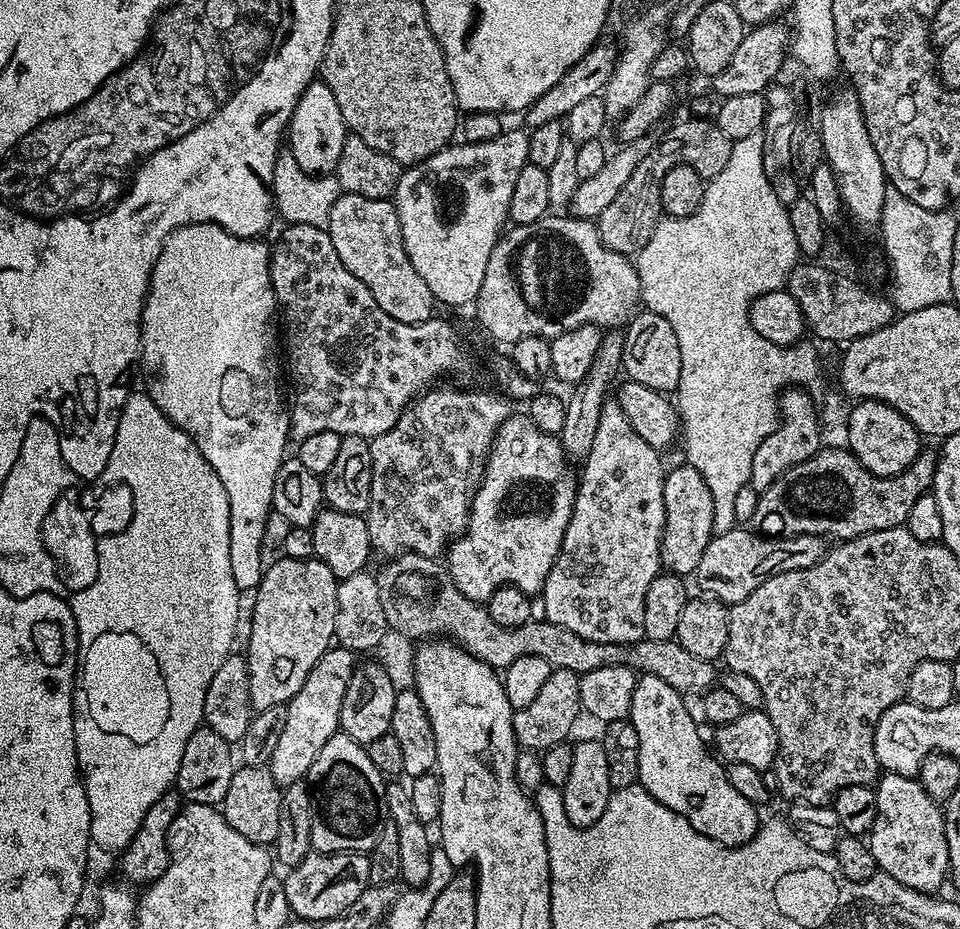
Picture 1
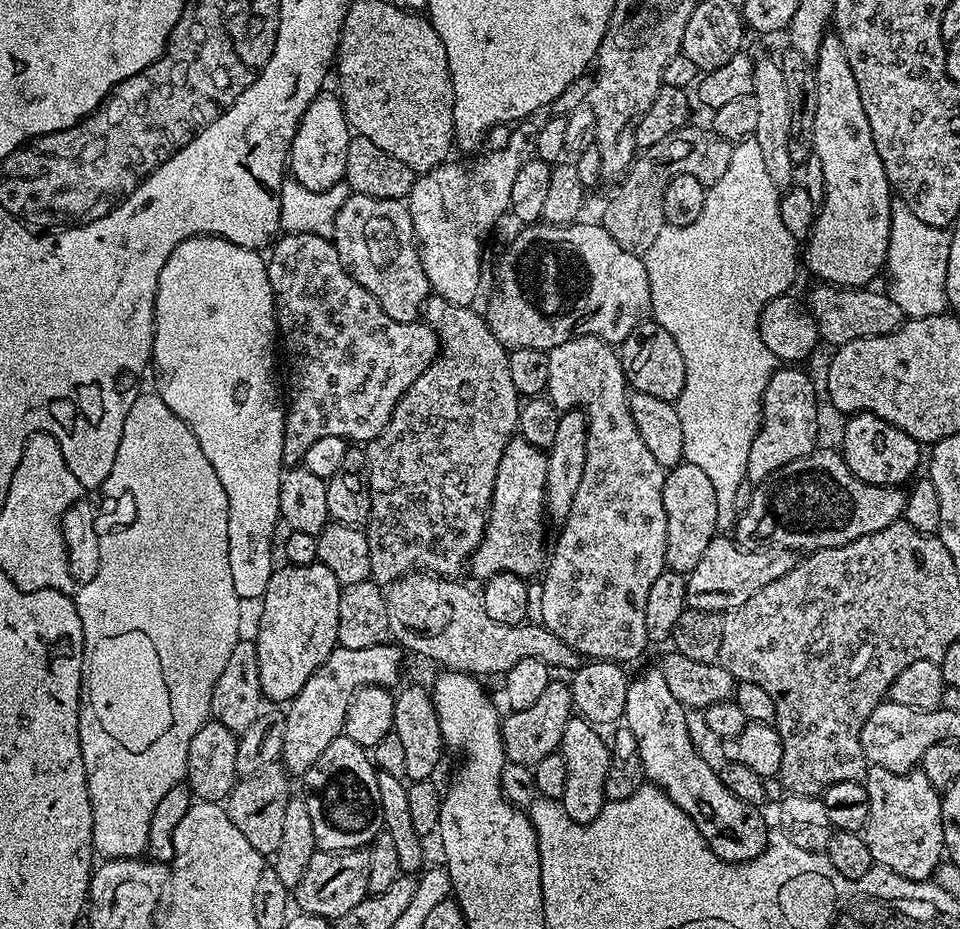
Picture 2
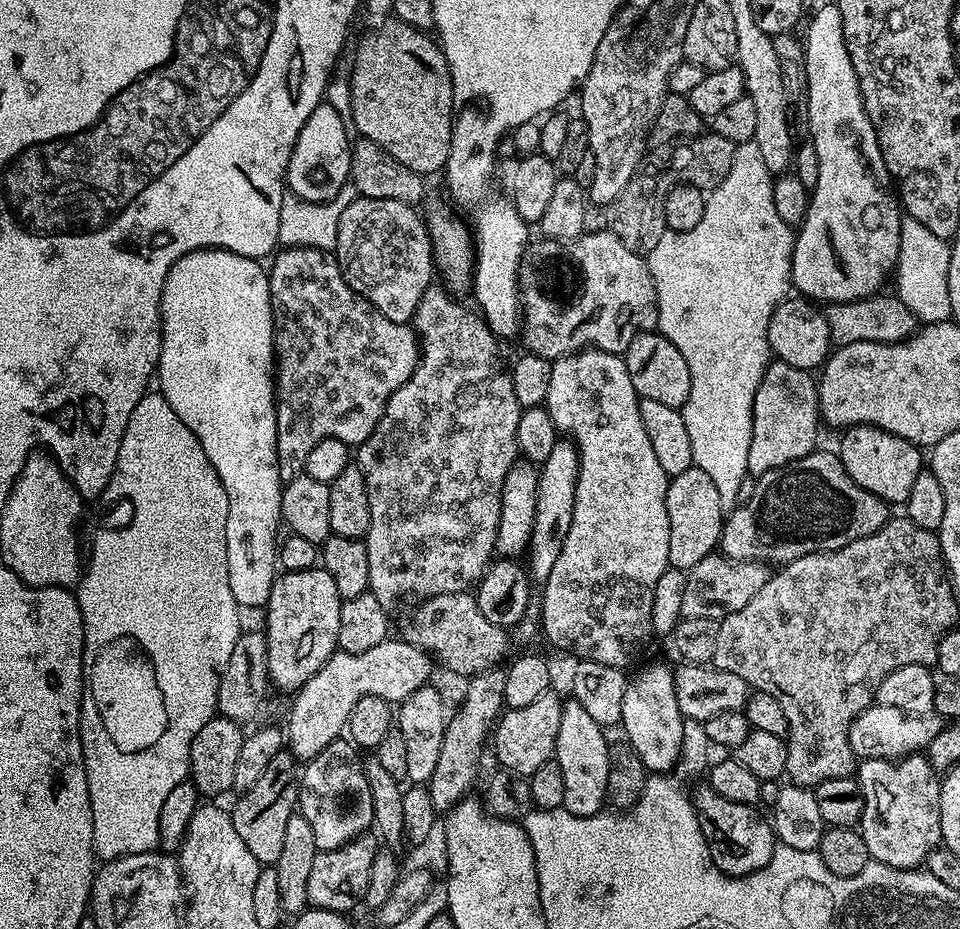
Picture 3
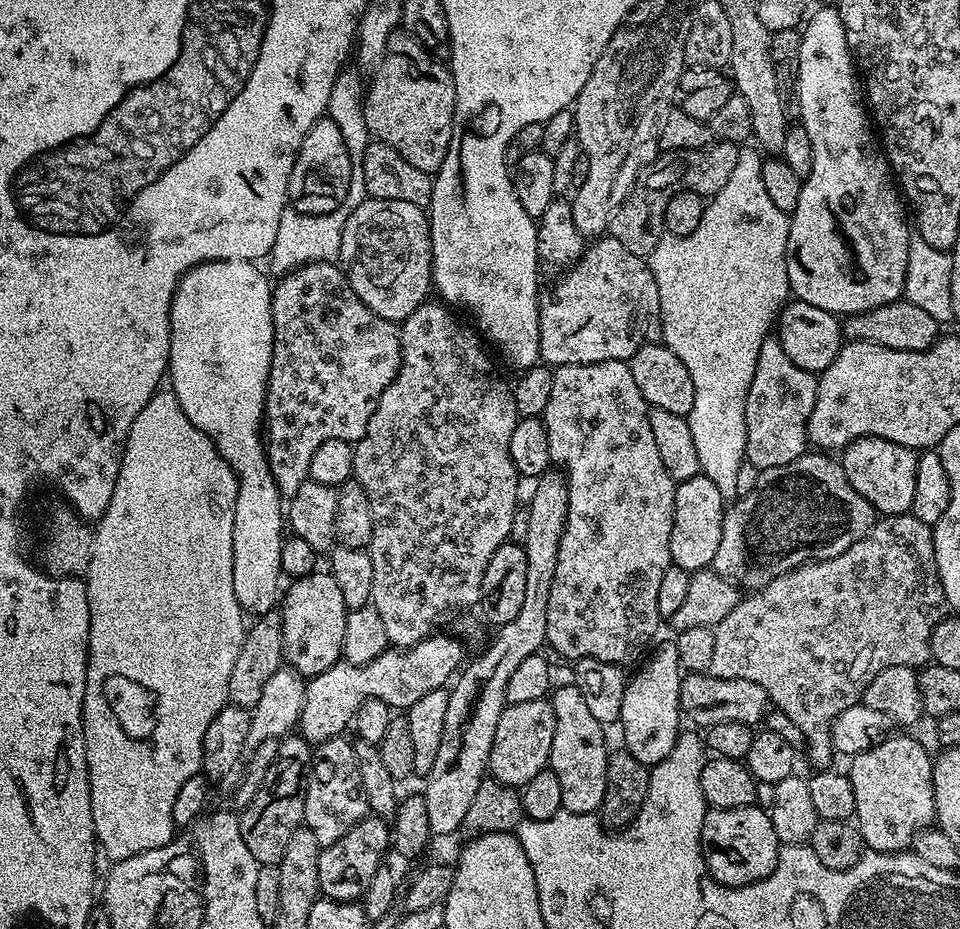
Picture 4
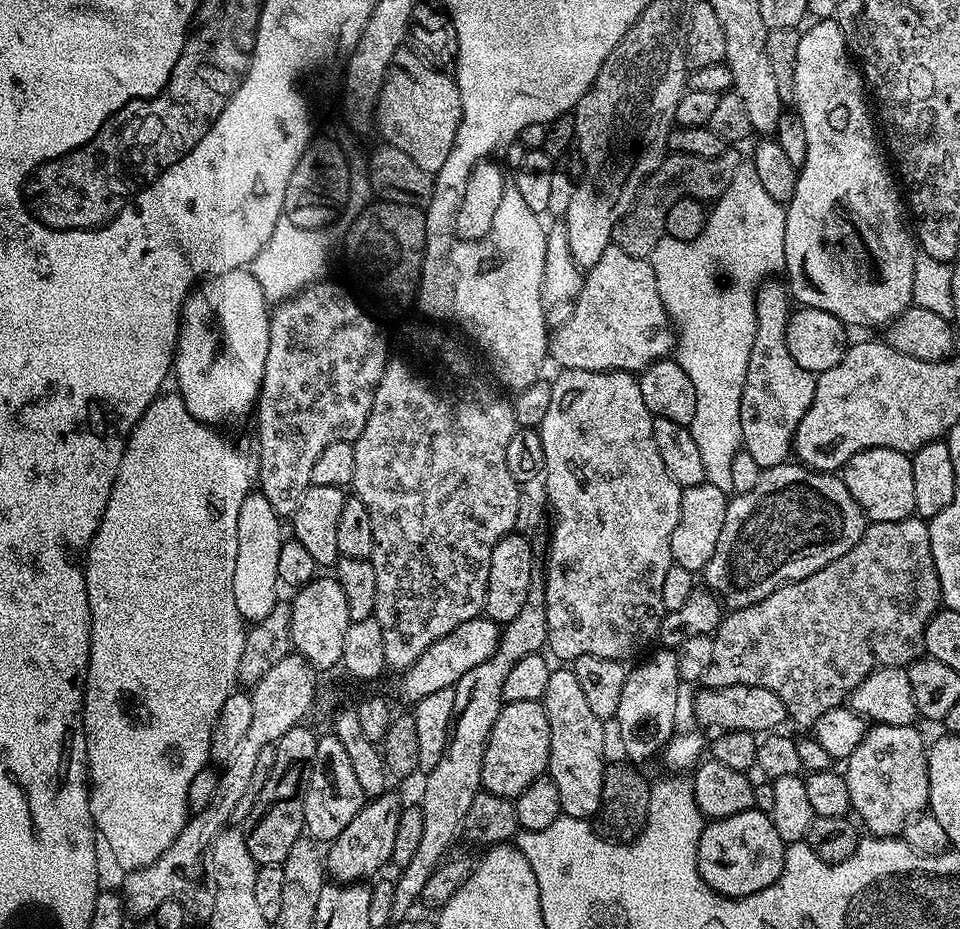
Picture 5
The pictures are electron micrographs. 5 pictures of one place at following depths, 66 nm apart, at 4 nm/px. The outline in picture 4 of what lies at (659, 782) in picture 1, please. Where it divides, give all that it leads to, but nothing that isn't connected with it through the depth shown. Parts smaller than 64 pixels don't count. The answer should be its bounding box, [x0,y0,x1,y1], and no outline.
[618,642,782,888]

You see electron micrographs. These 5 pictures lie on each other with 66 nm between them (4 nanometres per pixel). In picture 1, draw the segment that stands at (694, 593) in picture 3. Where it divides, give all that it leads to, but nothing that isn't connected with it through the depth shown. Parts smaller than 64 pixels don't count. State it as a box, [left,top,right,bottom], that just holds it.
[694,526,826,606]

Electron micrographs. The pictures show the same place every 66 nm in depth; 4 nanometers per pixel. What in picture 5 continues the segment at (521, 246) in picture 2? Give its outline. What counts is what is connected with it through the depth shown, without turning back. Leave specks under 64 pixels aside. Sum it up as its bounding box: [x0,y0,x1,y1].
[548,246,677,374]

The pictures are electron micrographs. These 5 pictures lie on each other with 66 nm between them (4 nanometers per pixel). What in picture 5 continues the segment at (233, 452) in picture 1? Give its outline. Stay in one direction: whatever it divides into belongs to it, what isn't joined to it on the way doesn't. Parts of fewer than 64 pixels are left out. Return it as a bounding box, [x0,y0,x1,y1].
[174,268,282,622]

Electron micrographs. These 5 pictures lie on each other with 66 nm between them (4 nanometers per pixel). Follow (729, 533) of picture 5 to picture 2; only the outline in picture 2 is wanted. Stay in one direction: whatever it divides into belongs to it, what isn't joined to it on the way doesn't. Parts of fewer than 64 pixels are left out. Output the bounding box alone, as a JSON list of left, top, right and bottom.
[734,448,908,554]

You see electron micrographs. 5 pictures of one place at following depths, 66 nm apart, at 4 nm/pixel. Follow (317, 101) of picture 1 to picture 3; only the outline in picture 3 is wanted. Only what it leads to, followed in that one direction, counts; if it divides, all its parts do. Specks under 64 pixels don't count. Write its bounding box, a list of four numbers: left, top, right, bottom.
[286,102,352,202]

